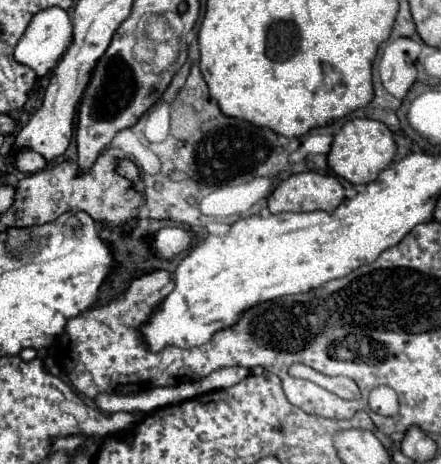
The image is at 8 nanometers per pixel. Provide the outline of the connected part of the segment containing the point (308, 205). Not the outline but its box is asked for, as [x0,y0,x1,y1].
[268,172,344,212]

